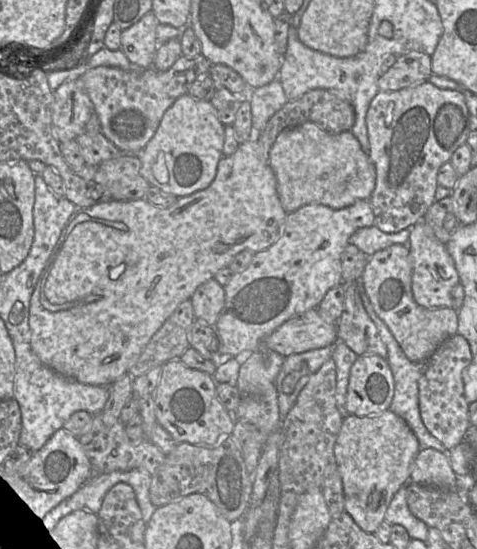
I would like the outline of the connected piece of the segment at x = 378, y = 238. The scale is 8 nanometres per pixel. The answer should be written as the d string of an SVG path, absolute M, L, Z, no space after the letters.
M375 225L357 230L350 238L349 244L355 245L368 257L392 245L406 245L409 241L410 229L397 233L385 233Z

